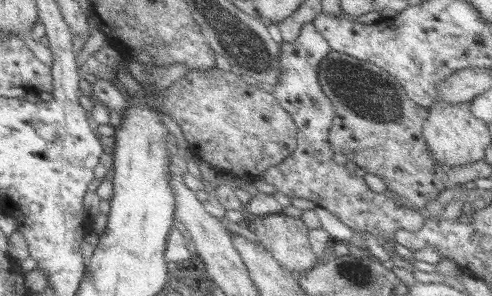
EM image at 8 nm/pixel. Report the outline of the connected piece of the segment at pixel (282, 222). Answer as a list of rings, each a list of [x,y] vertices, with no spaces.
[[[274,213],[253,219],[250,232],[286,272],[304,272],[316,264],[308,243],[308,226],[299,218]]]

